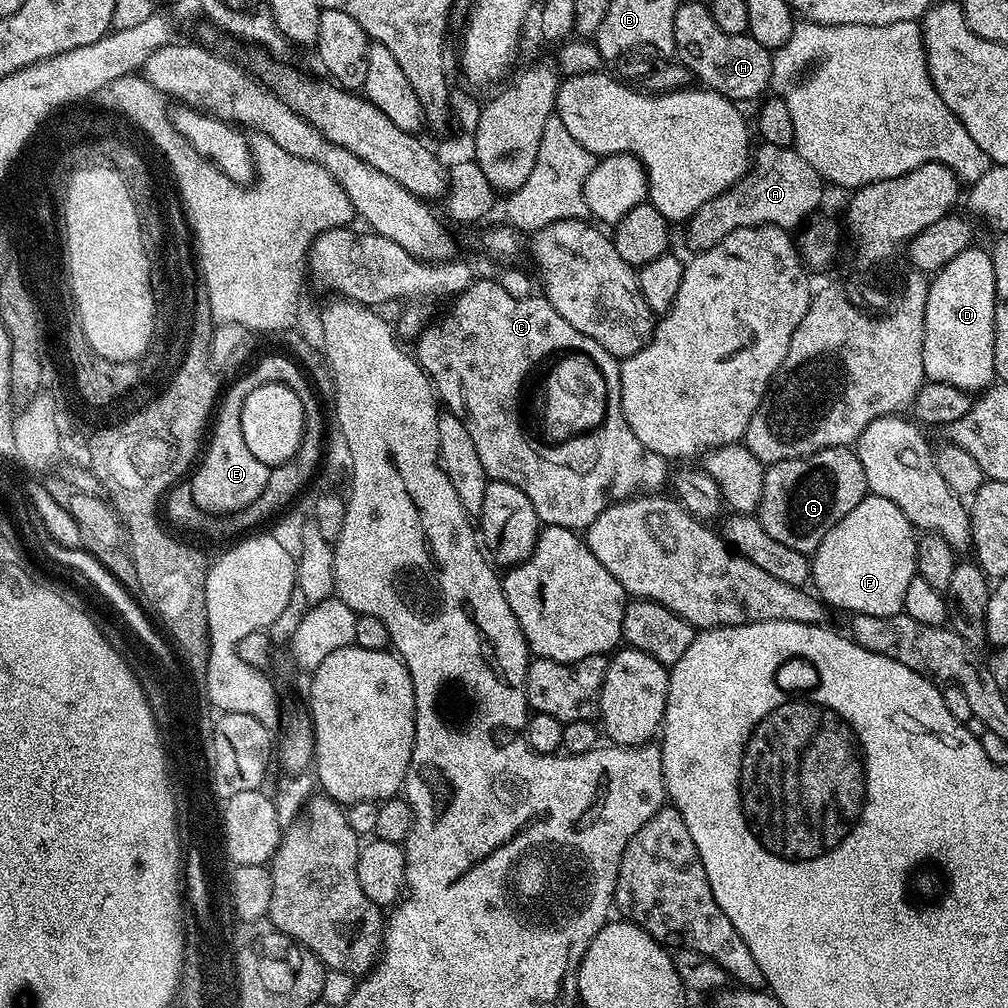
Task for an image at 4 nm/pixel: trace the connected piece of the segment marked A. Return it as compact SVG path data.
M761 143L755 149L754 163L748 175L723 196L703 204L686 221L685 228L688 229L684 232L684 240L688 243L689 253L710 250L718 246L726 234L734 234L734 230L750 226L773 224L776 228L785 230L799 229L823 202L824 188L826 189L826 181L816 173L814 166L810 166L810 162L806 162L806 158L796 153L795 147L783 148Z

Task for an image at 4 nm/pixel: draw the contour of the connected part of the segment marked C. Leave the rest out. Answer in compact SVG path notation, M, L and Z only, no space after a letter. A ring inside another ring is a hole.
M480 278L473 279L472 283L469 285L467 289L465 289L464 292L461 292L458 296L455 297L449 303L448 305L448 313L445 314L444 317L441 318L441 320L434 319L425 327L424 331L421 332L418 339L415 341L416 348L414 347L414 355L416 357L416 360L419 362L421 368L424 369L425 374L428 375L429 380L432 381L432 387L436 390L436 395L439 397L439 399L442 401L443 407L447 409L447 411L453 412L456 417L459 418L463 422L463 424L466 426L466 430L470 430L470 438L474 438L474 446L478 450L478 458L482 458L482 466L486 466L486 474L488 475L489 480L501 480L502 482L510 482L510 486L518 486L518 490L522 490L522 494L526 494L526 498L530 498L530 502L534 502L534 510L538 514L538 518L540 521L542 521L545 525L553 524L554 526L562 526L563 528L571 528L573 530L584 530L587 529L588 524L590 522L594 522L594 518L598 518L598 514L602 514L602 510L606 510L609 506L609 504L613 502L619 502L622 500L627 500L629 497L633 495L637 490L639 490L641 493L644 494L656 494L661 491L660 488L664 484L664 472L662 469L660 469L660 464L662 464L661 457L659 456L653 456L653 455L644 455L644 456L636 456L632 460L632 464L634 467L637 468L638 471L644 472L649 468L649 472L645 474L645 476L639 476L636 472L628 472L624 473L624 467L628 464L628 456L632 456L635 454L635 452L639 453L641 451L640 443L638 442L638 438L634 434L634 430L630 430L630 426L626 422L626 418L624 417L624 411L622 410L622 394L620 393L620 364L618 363L617 357L612 356L609 354L606 350L602 350L602 346L598 346L598 342L594 342L594 338L586 338L586 334L582 334L578 330L574 330L574 326L570 326L570 322L566 322L566 318L562 318L562 314L558 314L558 310L554 310L554 306L550 306L550 302L548 300L545 300L541 298L539 295L534 294L530 298L522 298L519 300L518 298L510 298L510 294L506 294L506 290L502 287L502 285L499 284L495 279L492 280L480 280ZM557 356L558 359L560 359L560 362L577 362L581 365L583 364L602 364L602 368L604 368L604 372L606 372L606 376L608 376L608 393L612 395L611 404L610 404L610 424L612 420L612 448L559 448L558 445L556 445L556 442L553 442L551 439L543 438L544 440L540 440L539 432L542 432L542 428L539 428L536 424L531 424L528 419L531 418L532 412L528 407L533 407L533 404L535 404L535 407L537 409L542 410L542 394L537 395L538 393L538 382L546 382L547 380L553 379L554 372L553 369L550 367L548 368L540 368L544 364L544 360L552 360Z

